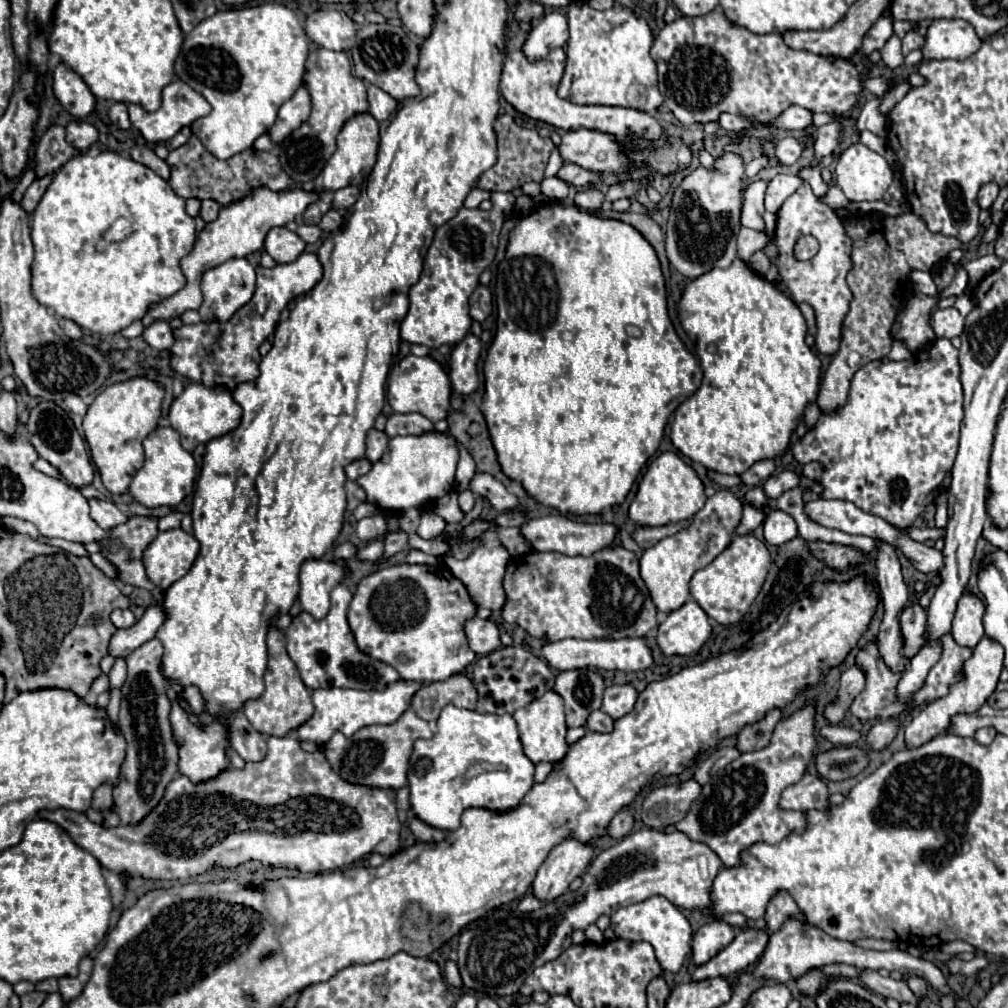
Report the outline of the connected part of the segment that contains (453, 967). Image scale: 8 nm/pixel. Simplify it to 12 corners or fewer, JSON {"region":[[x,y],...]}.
{"region":[[446,961],[444,977],[450,987],[462,987],[456,961]]}

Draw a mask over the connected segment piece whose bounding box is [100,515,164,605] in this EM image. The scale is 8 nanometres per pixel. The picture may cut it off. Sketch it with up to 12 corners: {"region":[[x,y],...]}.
{"region":[[134,515],[100,541],[118,579],[154,595],[142,553],[158,535],[158,517]]}

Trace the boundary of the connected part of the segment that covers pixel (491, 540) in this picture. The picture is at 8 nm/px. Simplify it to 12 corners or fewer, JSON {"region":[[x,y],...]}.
{"region":[[482,533],[464,561],[446,557],[478,607],[502,609],[510,553]]}

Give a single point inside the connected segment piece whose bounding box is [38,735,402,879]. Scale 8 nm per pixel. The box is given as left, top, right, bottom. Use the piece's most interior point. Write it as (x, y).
(318, 822)

